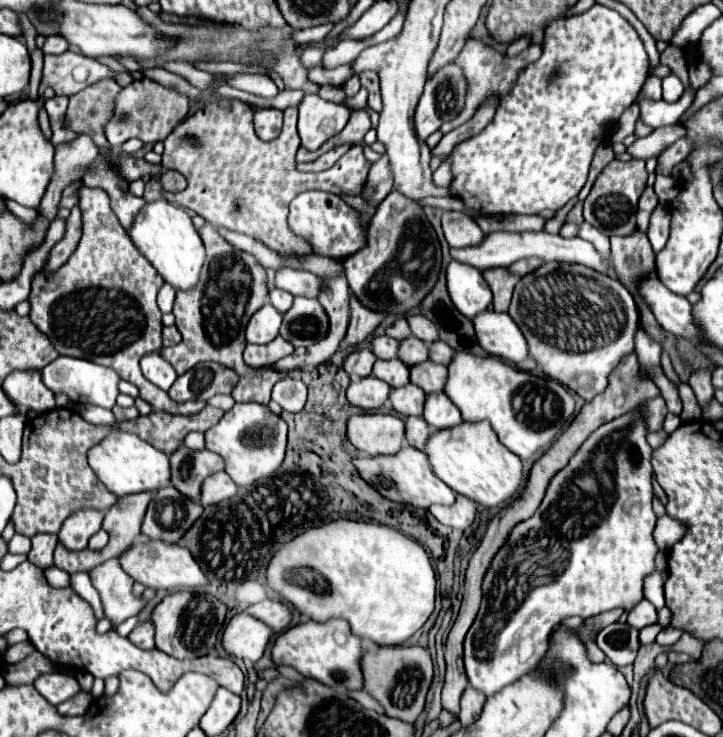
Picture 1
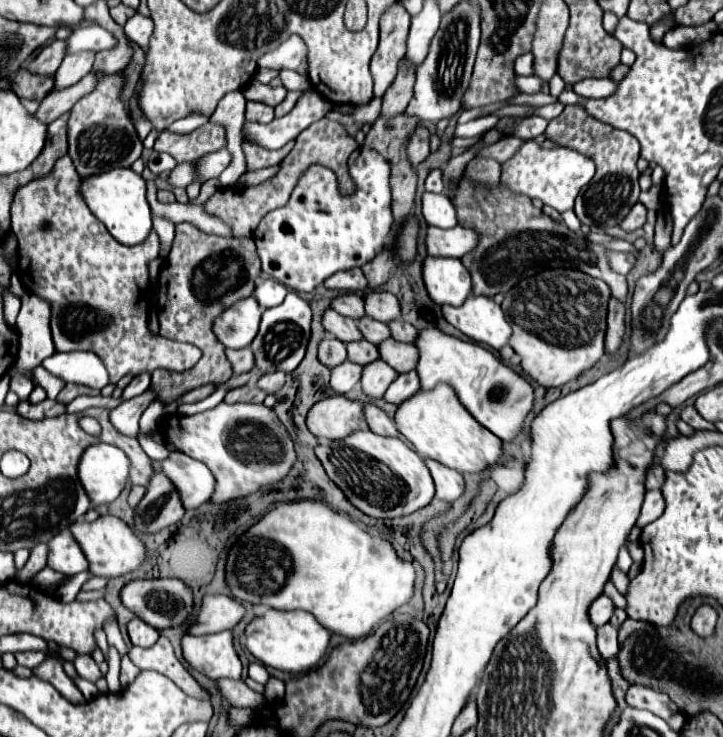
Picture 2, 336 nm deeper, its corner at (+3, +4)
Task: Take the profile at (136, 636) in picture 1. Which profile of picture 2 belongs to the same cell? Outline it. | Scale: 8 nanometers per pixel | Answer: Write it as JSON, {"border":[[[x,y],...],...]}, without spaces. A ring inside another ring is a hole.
{"border":[[[134,617],[130,623],[128,623],[128,635],[130,635],[130,641],[132,645],[138,645],[138,647],[152,647],[156,641],[158,641],[158,631],[150,625],[146,625],[142,619]]]}

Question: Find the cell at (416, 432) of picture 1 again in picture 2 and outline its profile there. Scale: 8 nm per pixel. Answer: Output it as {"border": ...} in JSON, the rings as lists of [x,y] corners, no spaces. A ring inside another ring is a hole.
{"border":[[[368,403],[364,405],[364,419],[370,427],[370,431],[374,431],[376,435],[386,435],[386,437],[398,437],[398,429],[394,419],[390,419],[382,409],[378,409],[376,405]]]}

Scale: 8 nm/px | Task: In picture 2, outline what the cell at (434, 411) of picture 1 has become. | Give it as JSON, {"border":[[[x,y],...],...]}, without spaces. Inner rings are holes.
{"border":[[[408,371],[404,375],[398,375],[392,381],[392,387],[388,387],[388,391],[384,393],[384,401],[394,403],[394,405],[400,405],[408,397],[412,397],[418,389],[420,389],[420,381],[418,381],[416,371]]]}

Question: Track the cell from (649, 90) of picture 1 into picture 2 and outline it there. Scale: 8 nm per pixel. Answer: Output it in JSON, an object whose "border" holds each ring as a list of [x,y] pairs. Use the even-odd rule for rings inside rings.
{"border":[[[582,79],[580,83],[574,85],[574,91],[586,99],[600,99],[600,97],[610,97],[616,91],[616,87],[618,83],[610,79]]]}

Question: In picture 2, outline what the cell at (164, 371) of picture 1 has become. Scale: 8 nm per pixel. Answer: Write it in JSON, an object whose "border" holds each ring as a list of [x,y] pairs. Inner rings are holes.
{"border":[[[140,373],[140,375],[136,375],[136,377],[124,387],[122,399],[132,399],[132,397],[144,393],[144,391],[148,389],[148,385],[150,385],[150,373]]]}

